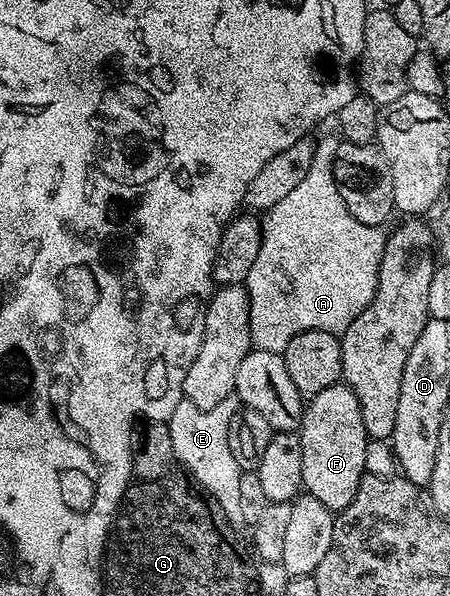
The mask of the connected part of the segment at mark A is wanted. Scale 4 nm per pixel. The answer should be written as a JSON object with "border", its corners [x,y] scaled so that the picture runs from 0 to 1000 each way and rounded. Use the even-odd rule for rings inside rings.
{"border":[[[751,230],[707,233],[696,275],[687,275],[687,289],[678,289],[669,309],[660,309],[660,315],[651,315],[624,342],[591,354],[582,367],[584,401],[571,436],[562,436],[562,450],[553,450],[544,468],[558,579],[569,587],[624,591],[664,554],[720,554],[760,564],[776,544],[784,544],[784,537],[793,537],[793,530],[802,530],[807,518],[829,503],[860,393],[851,379],[813,379],[784,369],[776,349],[767,349],[767,336],[758,336],[744,314],[736,280],[753,242]]]}

